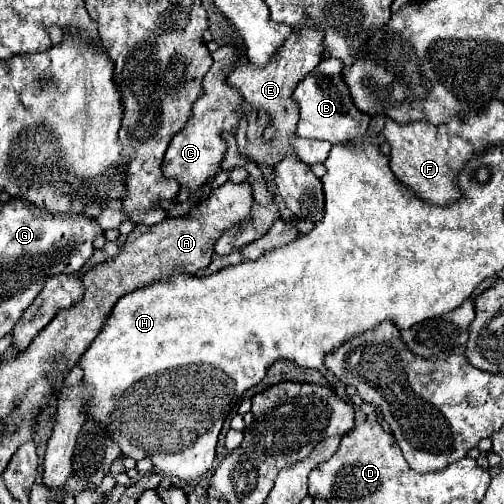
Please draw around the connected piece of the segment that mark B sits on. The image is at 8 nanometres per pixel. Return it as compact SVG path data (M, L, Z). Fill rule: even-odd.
M322 59L312 73L308 73L298 87L292 93L292 99L298 103L300 121L298 121L298 135L308 139L324 139L330 143L348 143L348 141L360 141L364 137L366 127L370 125L370 115L362 113L354 101L352 95L342 79L342 61L340 59Z

